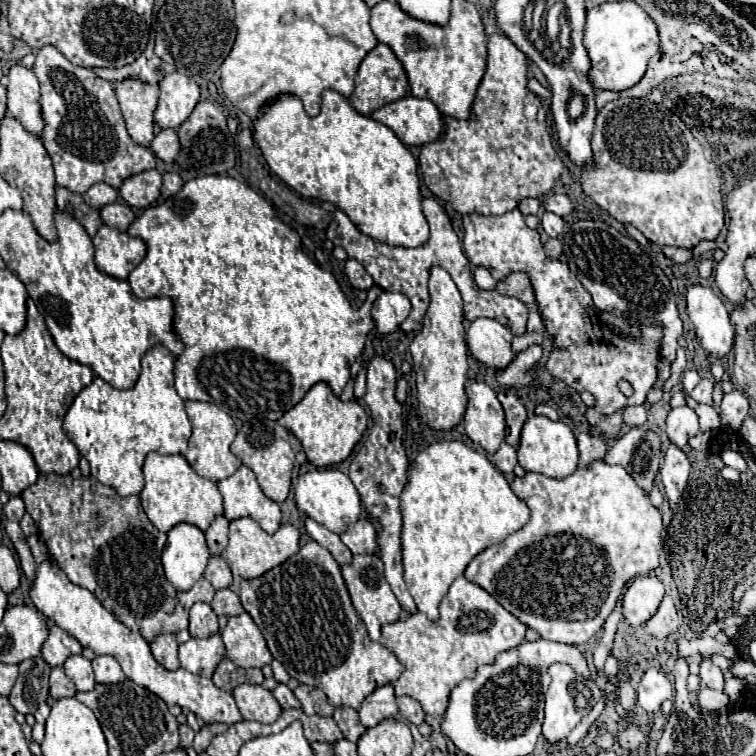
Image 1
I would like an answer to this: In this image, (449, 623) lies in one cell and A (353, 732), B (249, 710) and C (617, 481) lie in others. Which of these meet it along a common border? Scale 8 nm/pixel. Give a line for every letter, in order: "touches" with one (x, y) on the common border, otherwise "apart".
A: apart
B: apart
C: touches (495, 600)

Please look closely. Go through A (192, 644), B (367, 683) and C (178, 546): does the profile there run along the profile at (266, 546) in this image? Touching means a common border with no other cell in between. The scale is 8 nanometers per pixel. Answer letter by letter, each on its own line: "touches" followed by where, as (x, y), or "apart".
A: apart
B: touches (273, 567)
C: apart

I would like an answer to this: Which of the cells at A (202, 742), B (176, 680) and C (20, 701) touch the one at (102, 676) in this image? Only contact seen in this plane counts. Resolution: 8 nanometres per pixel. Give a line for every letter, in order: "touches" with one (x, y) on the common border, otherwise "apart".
A: apart
B: touches (117, 662)
C: apart

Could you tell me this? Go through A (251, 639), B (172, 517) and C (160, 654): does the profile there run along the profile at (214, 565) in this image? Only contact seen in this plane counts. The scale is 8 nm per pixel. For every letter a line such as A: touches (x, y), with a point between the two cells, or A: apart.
A: apart
B: apart
C: apart

